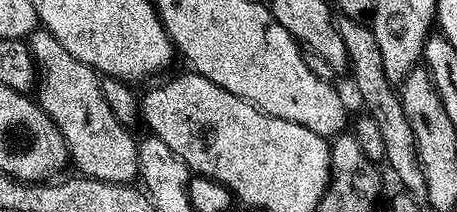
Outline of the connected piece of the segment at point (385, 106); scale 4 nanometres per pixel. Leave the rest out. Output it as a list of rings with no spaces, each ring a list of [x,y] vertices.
[[[345,17],[337,20],[338,32],[344,41],[344,49],[348,49],[348,61],[350,62],[349,74],[354,74],[354,87],[362,98],[365,110],[376,120],[377,127],[384,137],[386,146],[385,162],[390,163],[392,170],[398,174],[398,179],[403,188],[411,195],[425,196],[426,182],[422,166],[418,164],[418,150],[416,149],[416,137],[412,133],[412,125],[402,118],[402,101],[396,94],[395,88],[386,79],[383,66],[383,58],[380,57],[380,48],[376,45],[376,38],[371,28],[365,22]]]

